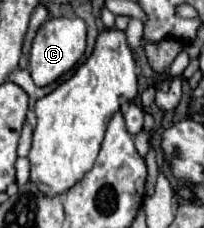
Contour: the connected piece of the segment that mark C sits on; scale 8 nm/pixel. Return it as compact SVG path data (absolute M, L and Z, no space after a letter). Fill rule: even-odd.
M59 17L59 19L49 19L35 35L31 55L29 55L29 73L35 81L37 87L51 85L57 81L61 75L71 71L77 61L83 57L87 47L87 29L85 21L79 17Z

